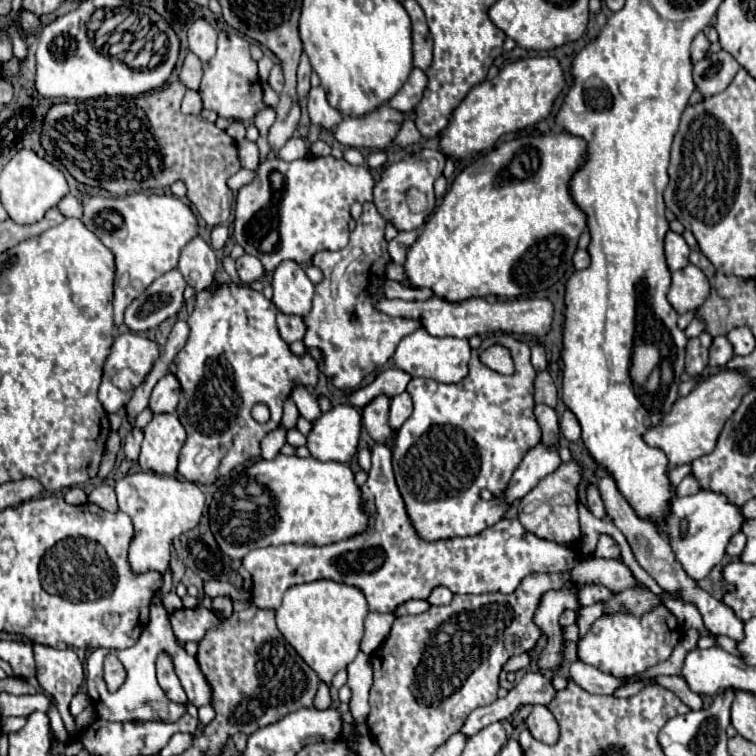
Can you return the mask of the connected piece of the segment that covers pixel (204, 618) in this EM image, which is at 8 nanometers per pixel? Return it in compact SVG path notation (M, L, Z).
M194 606L194 608L182 608L170 614L170 624L180 642L200 642L204 634L220 624L220 616L214 610Z

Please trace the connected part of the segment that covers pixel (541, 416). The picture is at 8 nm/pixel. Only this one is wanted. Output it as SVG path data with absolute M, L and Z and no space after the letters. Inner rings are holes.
M538 404L534 408L534 414L536 414L536 420L542 428L542 444L544 446L558 446L558 416L554 412L554 408L546 406L546 404Z

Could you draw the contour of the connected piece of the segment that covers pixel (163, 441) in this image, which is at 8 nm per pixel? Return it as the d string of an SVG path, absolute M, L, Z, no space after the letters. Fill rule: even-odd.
M156 414L144 428L144 442L138 464L144 472L174 474L178 456L186 442L186 430L176 414Z

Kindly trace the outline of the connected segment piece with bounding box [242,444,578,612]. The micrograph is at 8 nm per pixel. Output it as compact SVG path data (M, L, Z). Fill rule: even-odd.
M376 444L372 450L372 468L360 492L362 506L370 514L364 532L328 546L284 544L256 548L244 556L242 566L252 574L254 582L252 604L276 610L290 586L330 578L358 586L368 600L370 612L394 612L396 606L406 600L428 598L432 588L440 584L456 594L510 594L528 574L570 572L578 562L572 548L536 538L534 534L528 534L518 520L508 518L502 518L476 536L424 542L410 524L404 500L394 482L392 452L384 444Z

